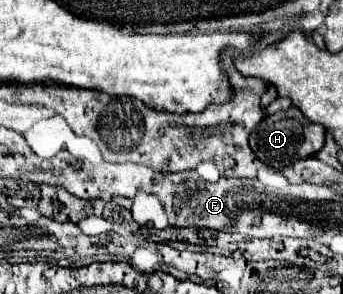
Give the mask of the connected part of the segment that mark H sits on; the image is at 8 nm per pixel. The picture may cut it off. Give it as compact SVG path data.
M295 106L289 110L277 112L273 116L265 116L263 122L251 132L251 138L249 138L251 150L257 154L257 158L261 158L265 164L269 164L275 170L281 170L303 158L313 156L319 148L323 148L323 142L325 142L325 128L321 124L309 122Z

